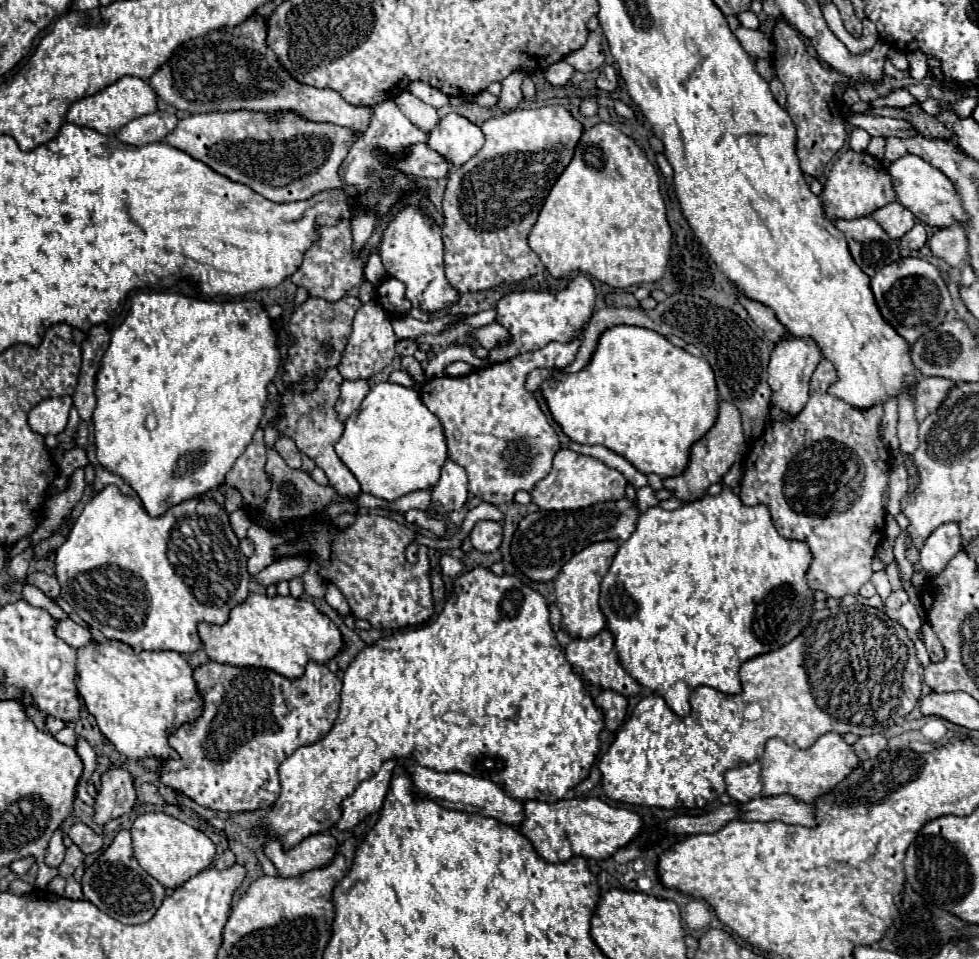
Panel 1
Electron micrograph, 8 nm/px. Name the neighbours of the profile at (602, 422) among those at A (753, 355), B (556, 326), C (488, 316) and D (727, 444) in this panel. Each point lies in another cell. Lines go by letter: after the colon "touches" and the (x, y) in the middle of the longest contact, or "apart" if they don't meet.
A: touches (602, 334)
B: apart
C: apart
D: touches (694, 444)

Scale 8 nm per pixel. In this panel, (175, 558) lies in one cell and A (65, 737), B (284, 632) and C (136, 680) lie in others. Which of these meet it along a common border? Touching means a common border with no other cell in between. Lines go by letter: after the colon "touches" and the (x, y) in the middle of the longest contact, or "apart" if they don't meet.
A: apart
B: touches (217, 623)
C: touches (144, 650)

